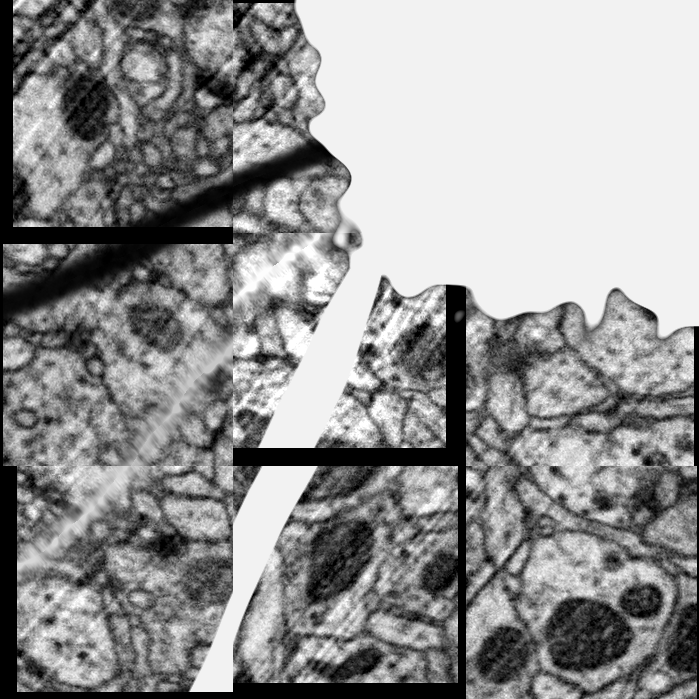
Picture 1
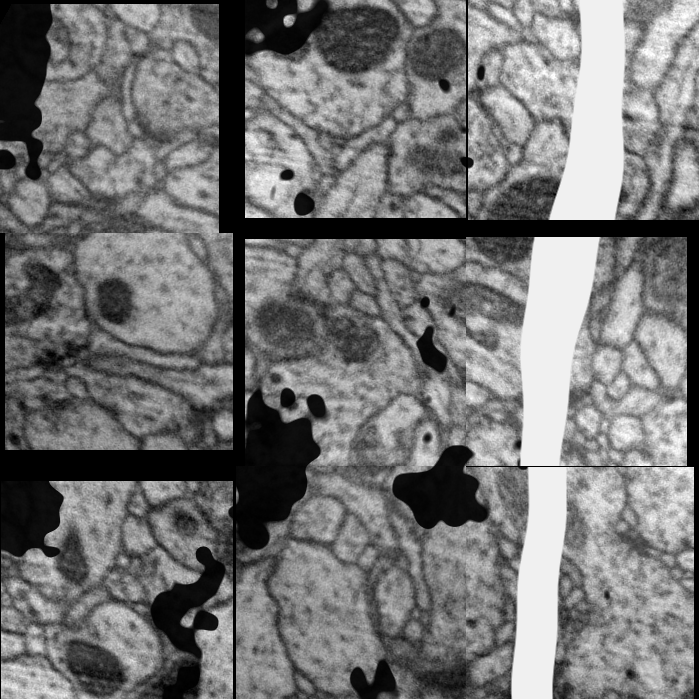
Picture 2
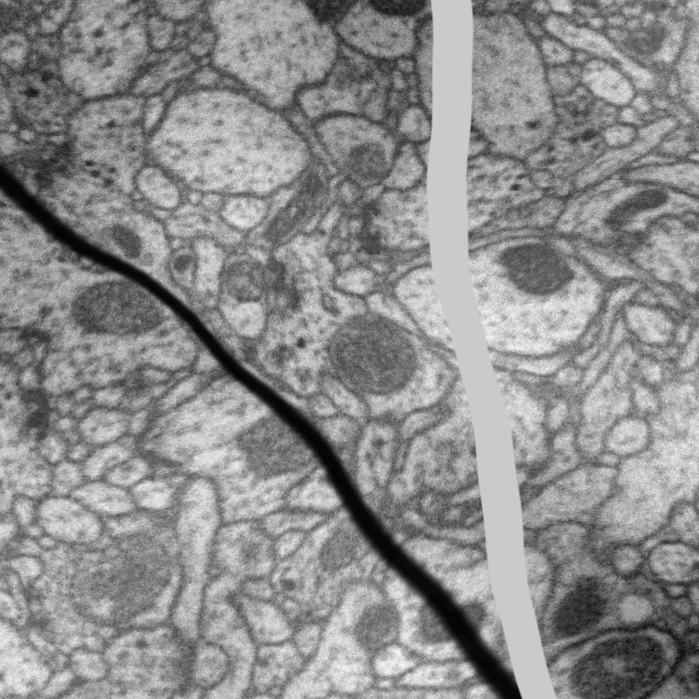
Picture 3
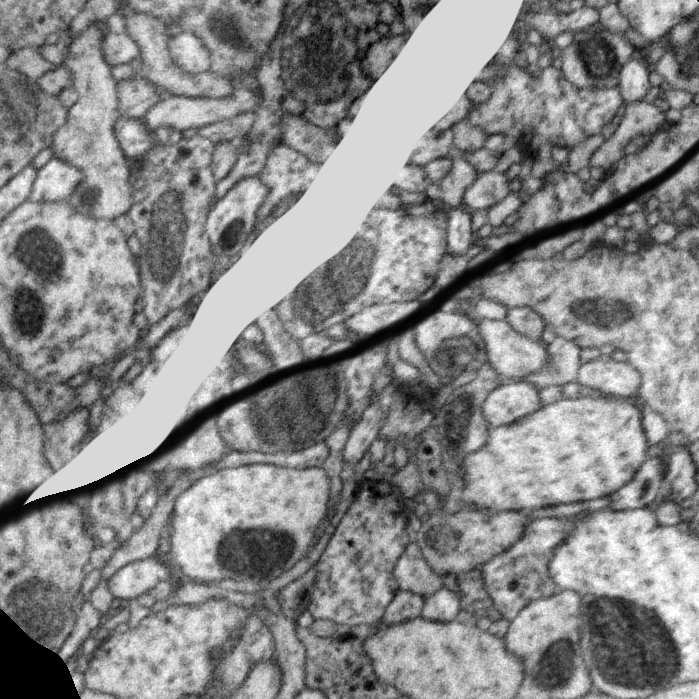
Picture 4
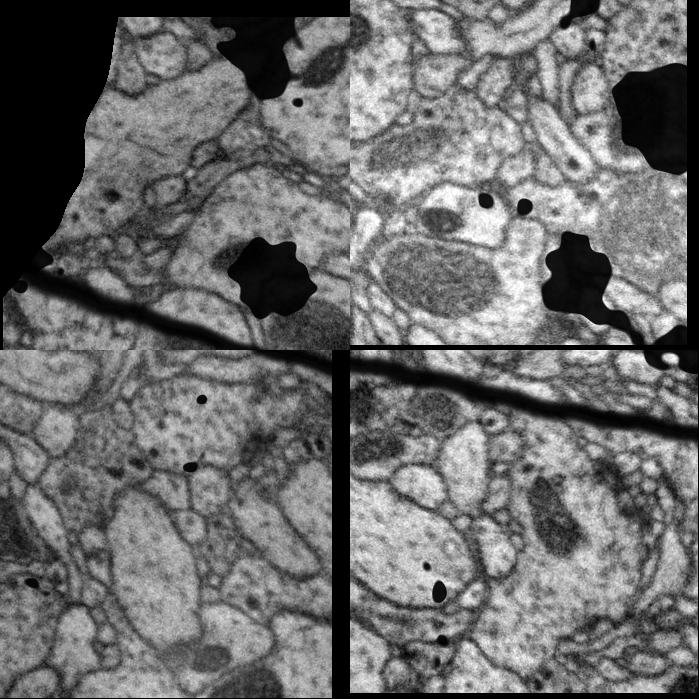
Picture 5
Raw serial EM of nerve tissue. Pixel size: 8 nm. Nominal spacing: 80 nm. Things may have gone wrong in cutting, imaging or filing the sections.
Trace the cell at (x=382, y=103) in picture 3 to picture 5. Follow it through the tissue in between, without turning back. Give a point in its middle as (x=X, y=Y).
(x=252, y=584)

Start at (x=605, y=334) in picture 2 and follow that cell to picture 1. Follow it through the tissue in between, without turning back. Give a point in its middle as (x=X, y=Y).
(x=261, y=650)

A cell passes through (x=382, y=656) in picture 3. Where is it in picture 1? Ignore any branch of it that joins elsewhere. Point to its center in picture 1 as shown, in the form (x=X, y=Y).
(x=551, y=692)

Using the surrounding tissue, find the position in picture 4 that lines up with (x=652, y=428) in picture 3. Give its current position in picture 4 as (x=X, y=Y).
(x=64, y=512)

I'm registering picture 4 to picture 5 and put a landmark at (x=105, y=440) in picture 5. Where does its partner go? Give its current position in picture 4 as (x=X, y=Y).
(x=335, y=656)

